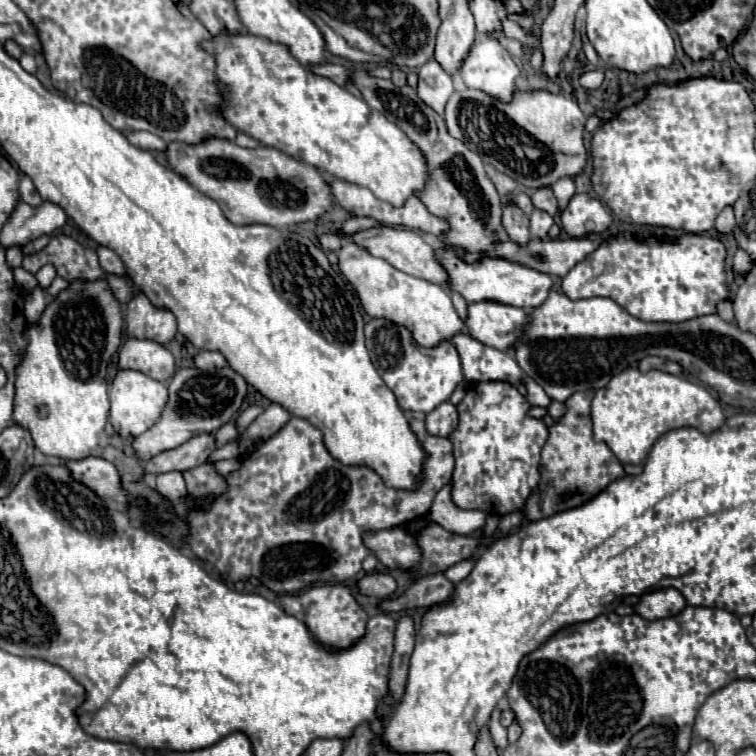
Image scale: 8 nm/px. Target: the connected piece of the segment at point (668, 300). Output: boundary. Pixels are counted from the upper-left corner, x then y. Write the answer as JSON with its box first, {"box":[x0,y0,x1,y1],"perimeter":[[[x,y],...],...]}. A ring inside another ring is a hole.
{"box":[563,234,727,322],"perimeter":[[[619,234],[603,242],[591,256],[579,262],[565,278],[563,292],[569,298],[615,298],[631,316],[643,322],[685,322],[715,314],[715,306],[727,300],[725,246],[711,236],[679,236],[679,242],[637,242],[631,234]]]}

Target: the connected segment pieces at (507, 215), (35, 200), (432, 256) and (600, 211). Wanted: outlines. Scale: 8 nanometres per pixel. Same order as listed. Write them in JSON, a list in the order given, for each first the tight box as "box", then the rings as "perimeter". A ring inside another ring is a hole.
[{"box":[503,202,531,244],"perimeter":[[[505,202],[503,206],[503,226],[509,234],[509,238],[517,244],[527,244],[531,234],[529,234],[529,216],[525,216],[525,212],[513,204],[513,202]]]},{"box":[19,176,43,206],"perimeter":[[[23,176],[23,178],[21,178],[19,194],[21,194],[21,200],[23,200],[23,202],[27,202],[27,204],[31,204],[31,206],[39,206],[39,204],[43,202],[43,200],[41,200],[41,196],[37,194],[37,190],[35,190],[35,186],[33,186],[31,178],[27,178],[27,176]]]},{"box":[353,226,449,288],"perimeter":[[[377,226],[377,228],[369,228],[369,230],[363,230],[363,232],[355,234],[353,242],[357,242],[363,248],[367,248],[373,256],[385,258],[389,264],[393,264],[397,270],[401,270],[405,274],[411,274],[411,276],[423,278],[427,282],[439,284],[443,288],[449,288],[449,274],[443,268],[443,264],[439,262],[435,250],[427,242],[423,242],[419,234],[415,234],[411,230],[391,228],[391,226]]]},{"box":[561,194,613,238],"perimeter":[[[575,194],[565,212],[561,214],[563,230],[573,238],[601,234],[609,228],[611,220],[613,216],[605,210],[605,206],[589,194]]]}]

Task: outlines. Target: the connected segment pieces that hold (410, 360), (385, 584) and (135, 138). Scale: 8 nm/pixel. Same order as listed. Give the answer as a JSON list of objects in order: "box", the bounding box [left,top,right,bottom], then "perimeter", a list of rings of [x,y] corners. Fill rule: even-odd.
[{"box":[365,320,463,414],"perimeter":[[[369,320],[365,324],[365,344],[375,370],[395,394],[401,410],[427,414],[441,402],[447,402],[457,384],[463,382],[461,360],[449,340],[443,340],[433,348],[423,348],[415,342],[405,326],[393,324],[389,320]]]},{"box":[357,572,397,598],"perimeter":[[[373,572],[373,574],[365,574],[359,582],[357,582],[357,588],[361,594],[365,596],[375,596],[375,598],[389,598],[397,584],[393,580],[391,574],[385,574],[385,572]]]},{"box":[127,132,167,152],"perimeter":[[[133,132],[127,138],[129,138],[131,144],[135,144],[139,148],[145,148],[145,150],[155,150],[155,152],[165,152],[167,150],[167,144],[151,132]]]}]

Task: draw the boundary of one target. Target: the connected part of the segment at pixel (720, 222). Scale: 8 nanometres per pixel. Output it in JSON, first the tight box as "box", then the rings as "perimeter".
{"box":[715,206,735,234],"perimeter":[[[727,206],[727,208],[723,208],[723,212],[719,214],[715,228],[717,228],[721,234],[727,234],[727,232],[731,232],[731,230],[733,230],[733,226],[735,226],[733,206]]]}

